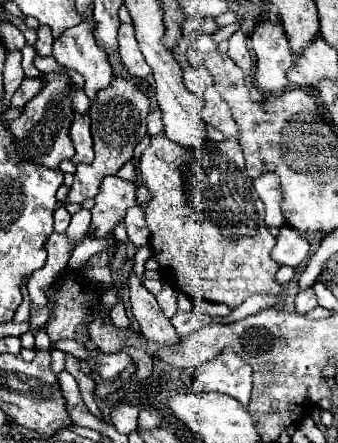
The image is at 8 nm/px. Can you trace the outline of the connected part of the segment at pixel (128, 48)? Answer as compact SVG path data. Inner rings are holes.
M121 24L121 26L119 26L117 42L119 42L121 60L123 60L125 68L129 70L129 74L135 76L135 78L145 78L145 76L149 76L149 74L151 74L151 68L149 68L149 64L145 62L145 58L141 56L139 44L137 44L137 40L135 40L133 24Z

